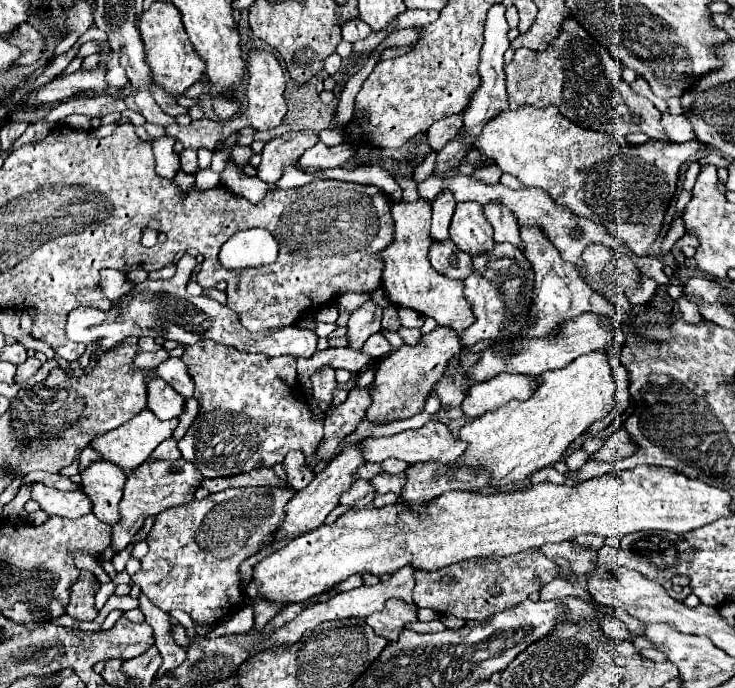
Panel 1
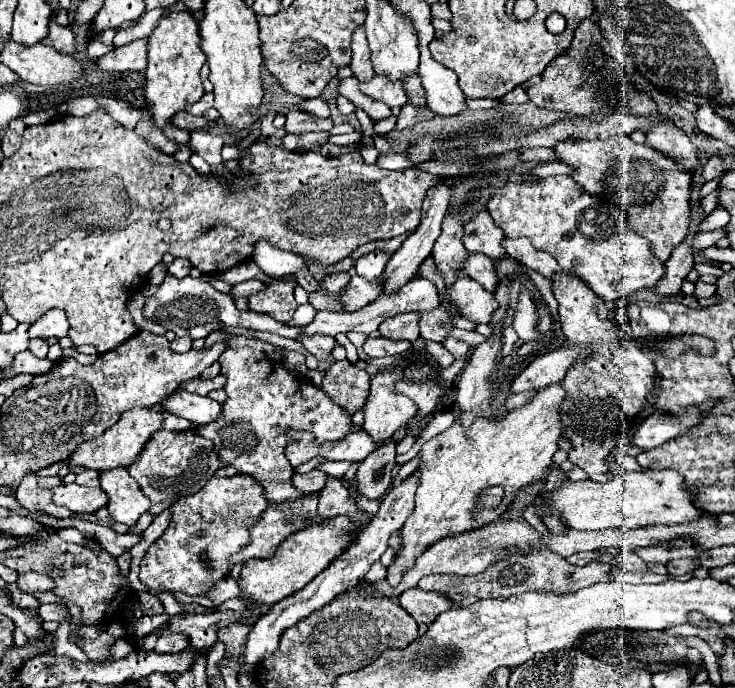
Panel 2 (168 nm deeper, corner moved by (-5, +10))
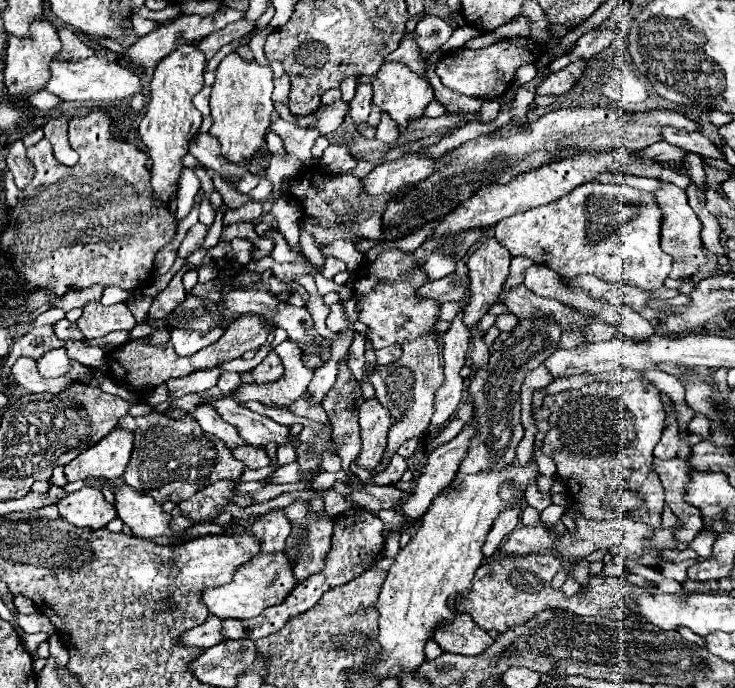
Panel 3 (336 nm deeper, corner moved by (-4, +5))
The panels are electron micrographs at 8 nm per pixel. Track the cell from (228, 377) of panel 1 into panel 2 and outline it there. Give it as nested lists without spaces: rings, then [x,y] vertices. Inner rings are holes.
[[[225,330],[211,332],[205,338],[205,348],[209,348],[215,342],[227,344],[225,352],[219,356],[221,376],[227,378],[227,384],[223,388],[227,392],[227,400],[221,404],[219,420],[213,420],[211,424],[195,426],[195,434],[209,438],[215,444],[215,450],[219,452],[223,466],[233,466],[233,468],[237,468],[237,472],[251,474],[253,478],[257,478],[257,482],[265,488],[267,500],[283,502],[283,500],[295,500],[295,498],[303,496],[303,492],[295,490],[289,482],[293,468],[285,458],[285,448],[291,442],[291,436],[287,436],[287,432],[289,430],[309,432],[315,436],[315,444],[339,442],[339,440],[343,440],[343,436],[349,434],[349,430],[353,426],[351,414],[347,410],[343,410],[339,404],[335,404],[331,400],[331,396],[325,394],[321,388],[315,388],[311,382],[297,380],[297,376],[285,368],[285,350],[283,348],[263,342],[259,338],[253,338],[253,336],[241,336],[241,334],[235,336]]]

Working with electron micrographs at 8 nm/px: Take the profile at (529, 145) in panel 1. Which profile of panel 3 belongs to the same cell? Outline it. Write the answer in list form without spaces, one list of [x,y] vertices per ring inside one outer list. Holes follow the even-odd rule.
[[[664,183],[664,187],[656,193],[658,199],[658,207],[664,213],[664,221],[662,221],[662,249],[666,253],[670,253],[674,257],[674,265],[672,265],[672,279],[690,279],[696,273],[700,273],[700,269],[704,267],[704,263],[708,261],[706,253],[704,253],[704,245],[700,239],[700,221],[696,217],[696,213],[692,211],[692,207],[688,205],[686,193],[670,183]]]

